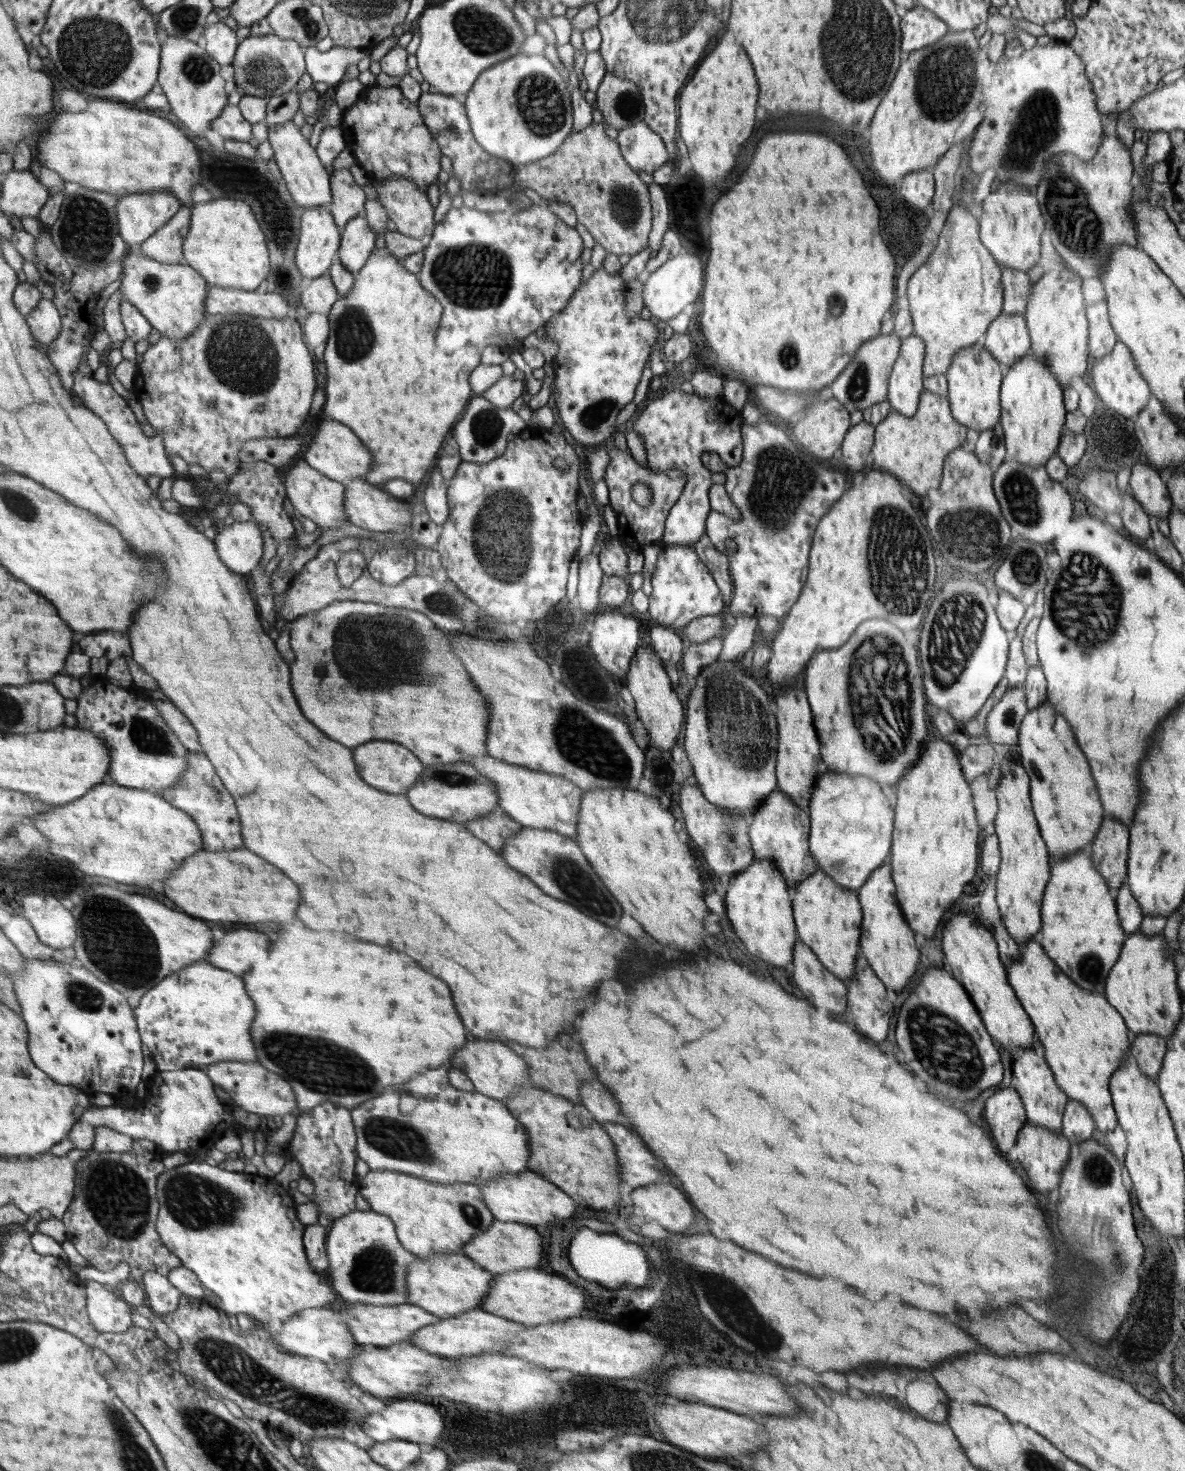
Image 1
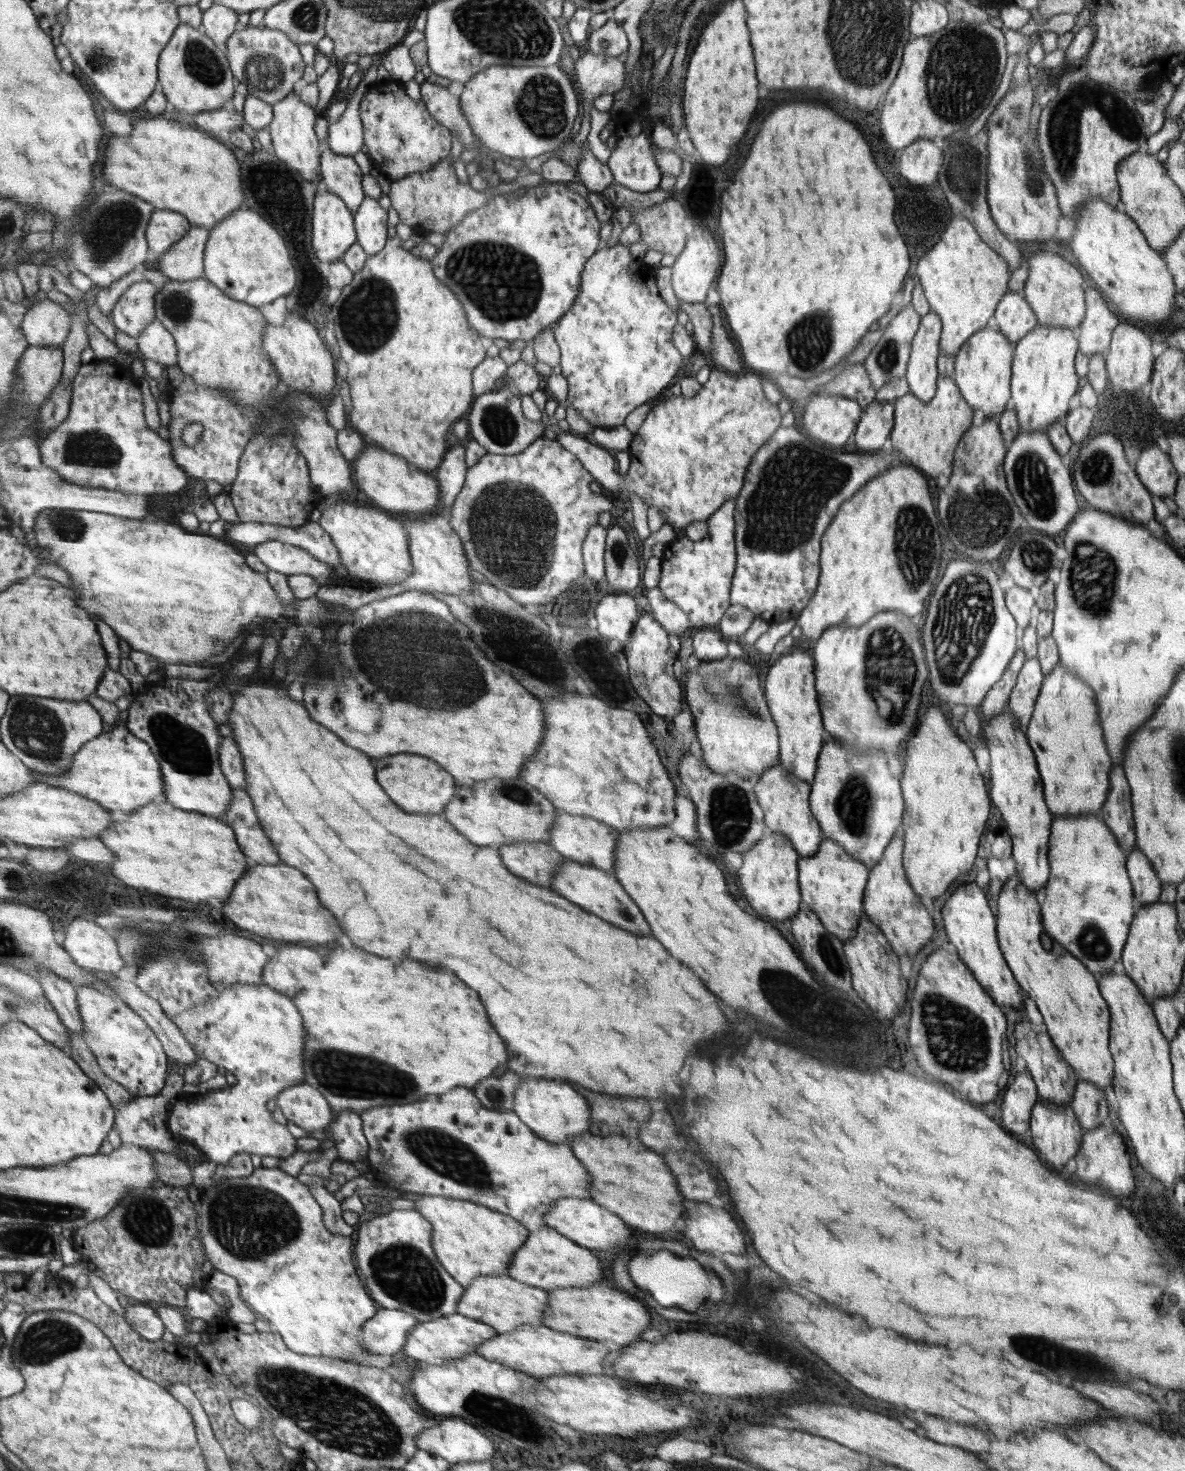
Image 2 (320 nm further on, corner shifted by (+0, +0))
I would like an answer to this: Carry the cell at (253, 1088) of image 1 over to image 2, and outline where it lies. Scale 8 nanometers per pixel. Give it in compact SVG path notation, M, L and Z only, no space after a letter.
M306 1082L285 1088L277 1096L276 1104L287 1120L308 1134L316 1130L324 1131L336 1118L329 1099L316 1086Z

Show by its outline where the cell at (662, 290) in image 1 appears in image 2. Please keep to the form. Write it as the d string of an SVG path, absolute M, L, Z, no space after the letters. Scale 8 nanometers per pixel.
M699 222L698 227L694 228L694 232L690 233L686 248L681 252L680 257L676 258L676 262L672 266L672 290L674 290L676 298L684 300L688 304L704 303L706 292L710 290L714 280L719 278L720 264L722 264L722 250L720 250L718 242L714 240L714 236L710 234L710 230Z

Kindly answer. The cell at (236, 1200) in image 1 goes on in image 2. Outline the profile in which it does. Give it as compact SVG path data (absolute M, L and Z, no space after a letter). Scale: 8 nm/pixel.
M259 1167L254 1169L250 1176L240 1176L227 1178L220 1184L213 1184L200 1192L200 1206L195 1206L198 1214L198 1235L202 1239L205 1252L205 1262L211 1262L212 1268L222 1271L228 1276L234 1277L240 1285L240 1296L247 1306L263 1320L268 1320L271 1328L285 1341L285 1344L296 1353L302 1353L310 1356L328 1356L340 1360L348 1360L358 1363L369 1363L369 1354L363 1349L358 1335L365 1327L366 1321L376 1315L376 1304L369 1295L365 1284L360 1284L360 1274L356 1274L356 1264L354 1264L354 1254L352 1254L353 1237L334 1235L326 1229L324 1222L324 1210L318 1205L316 1198L310 1194L307 1186L296 1177L288 1175L279 1167L266 1168Z

